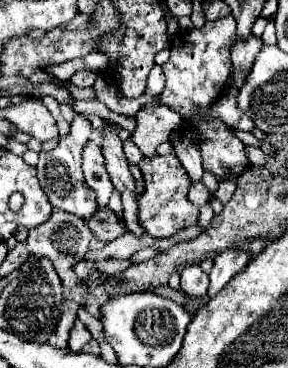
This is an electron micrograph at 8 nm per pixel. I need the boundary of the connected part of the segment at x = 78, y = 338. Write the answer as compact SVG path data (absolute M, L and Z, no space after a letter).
M77 319L77 321L75 321L75 325L73 325L73 329L71 329L69 347L71 347L73 351L81 351L81 349L83 349L83 345L85 345L89 339L91 339L91 333L89 333L89 331L87 331L87 327Z

